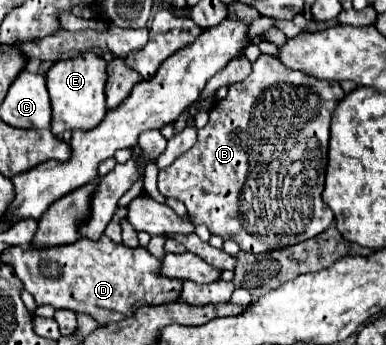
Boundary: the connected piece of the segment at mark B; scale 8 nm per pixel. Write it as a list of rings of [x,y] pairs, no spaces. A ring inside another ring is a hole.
[[[261,54],[249,78],[229,86],[227,98],[211,108],[209,122],[199,130],[195,146],[169,168],[159,170],[159,192],[181,200],[195,224],[205,224],[211,234],[235,240],[243,250],[251,250],[253,254],[293,246],[321,234],[333,222],[333,212],[321,200],[321,192],[325,184],[329,124],[343,96],[345,92],[337,82],[317,80],[285,68],[275,56]]]

